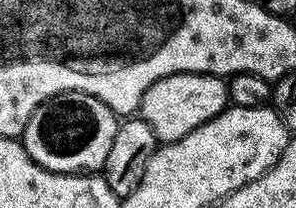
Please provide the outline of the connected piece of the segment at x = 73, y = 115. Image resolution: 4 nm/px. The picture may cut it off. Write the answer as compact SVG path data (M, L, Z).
M70 91L45 100L36 109L33 117L29 117L29 121L25 125L21 142L31 160L50 171L56 171L62 175L99 173L102 172L105 165L105 157L109 157L109 149L113 146L113 137L117 137L119 125L120 120L115 112L109 109L109 105L105 105L100 99L84 91Z

